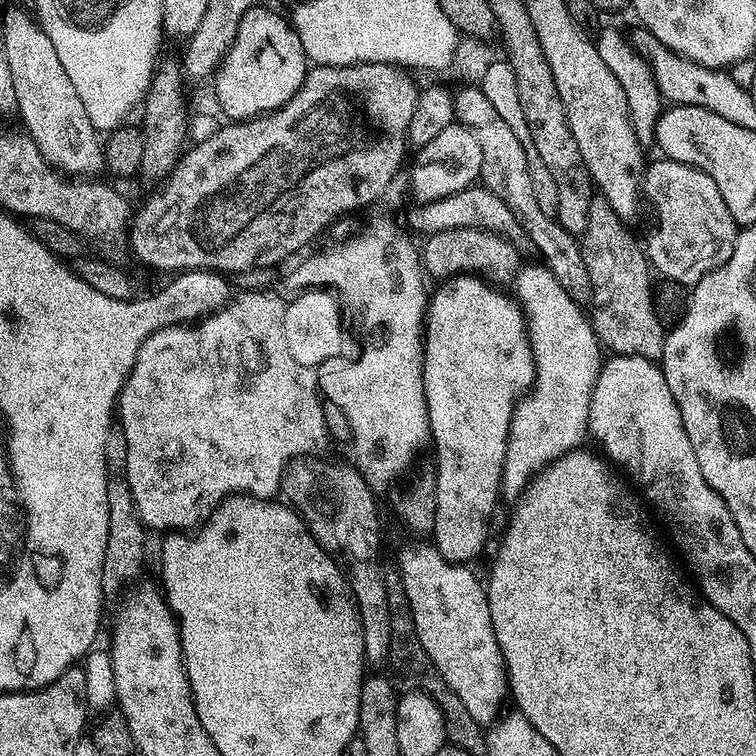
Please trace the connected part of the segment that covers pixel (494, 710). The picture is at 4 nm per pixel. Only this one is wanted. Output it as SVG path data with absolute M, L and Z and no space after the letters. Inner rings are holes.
M431 543L408 544L400 552L398 571L410 610L414 614L414 626L430 662L434 662L440 677L458 694L462 706L470 718L487 726L501 715L505 707L504 696L509 695L508 678L504 671L504 659L490 622L490 606L485 585L471 572L471 567L453 564Z

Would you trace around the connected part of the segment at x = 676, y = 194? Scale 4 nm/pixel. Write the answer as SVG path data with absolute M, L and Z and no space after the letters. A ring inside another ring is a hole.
M659 158L645 167L642 178L652 178L652 182L642 182L642 192L650 192L662 214L662 230L656 242L646 242L648 263L665 280L673 280L691 286L707 272L722 266L734 250L738 226L722 202L722 190L714 186L702 170L691 168L677 160Z

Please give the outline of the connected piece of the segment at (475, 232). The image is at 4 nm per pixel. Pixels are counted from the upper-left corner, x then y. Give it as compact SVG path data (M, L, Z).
M459 228L458 230L442 230L438 234L427 237L422 244L422 268L429 277L437 276L443 282L461 274L481 274L486 278L492 276L515 277L522 267L522 259L517 245L500 236L497 232L488 232L484 228Z

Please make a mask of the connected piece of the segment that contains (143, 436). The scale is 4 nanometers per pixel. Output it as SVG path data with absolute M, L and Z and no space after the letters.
M244 290L241 296L233 295L225 308L199 321L198 326L163 328L157 332L150 332L146 342L142 342L142 350L138 350L132 372L120 391L118 428L119 431L120 428L122 430L120 432L126 446L126 474L130 494L133 495L136 514L145 529L152 531L153 528L154 531L160 532L159 534L176 534L184 530L180 528L195 529L201 522L207 521L208 517L233 494L247 494L257 500L271 501L275 497L275 492L281 491L290 462L309 454L316 454L314 452L324 443L329 443L317 369L307 368L290 354L283 321L286 315L286 300L268 291L272 290Z

